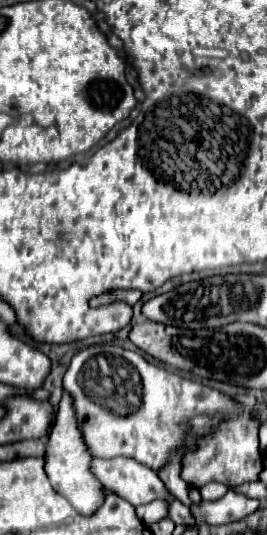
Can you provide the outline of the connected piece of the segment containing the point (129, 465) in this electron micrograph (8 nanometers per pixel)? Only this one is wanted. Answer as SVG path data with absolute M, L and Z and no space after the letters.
M94 458L92 472L106 486L106 490L116 492L120 498L128 500L132 506L148 504L154 498L172 496L164 482L148 466L132 458Z

